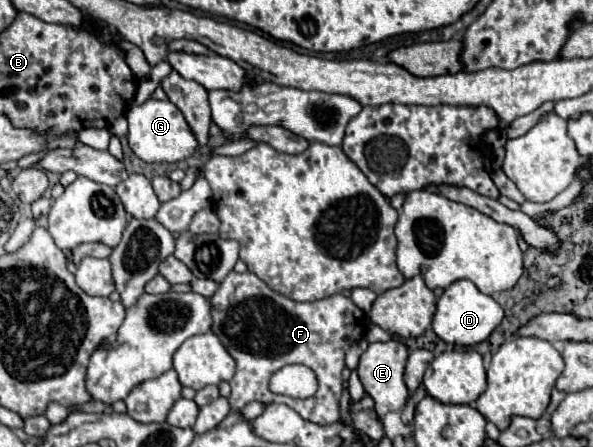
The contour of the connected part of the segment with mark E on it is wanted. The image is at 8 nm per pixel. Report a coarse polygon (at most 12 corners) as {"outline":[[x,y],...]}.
{"outline":[[369,344],[357,366],[381,418],[409,400],[407,346]]}

